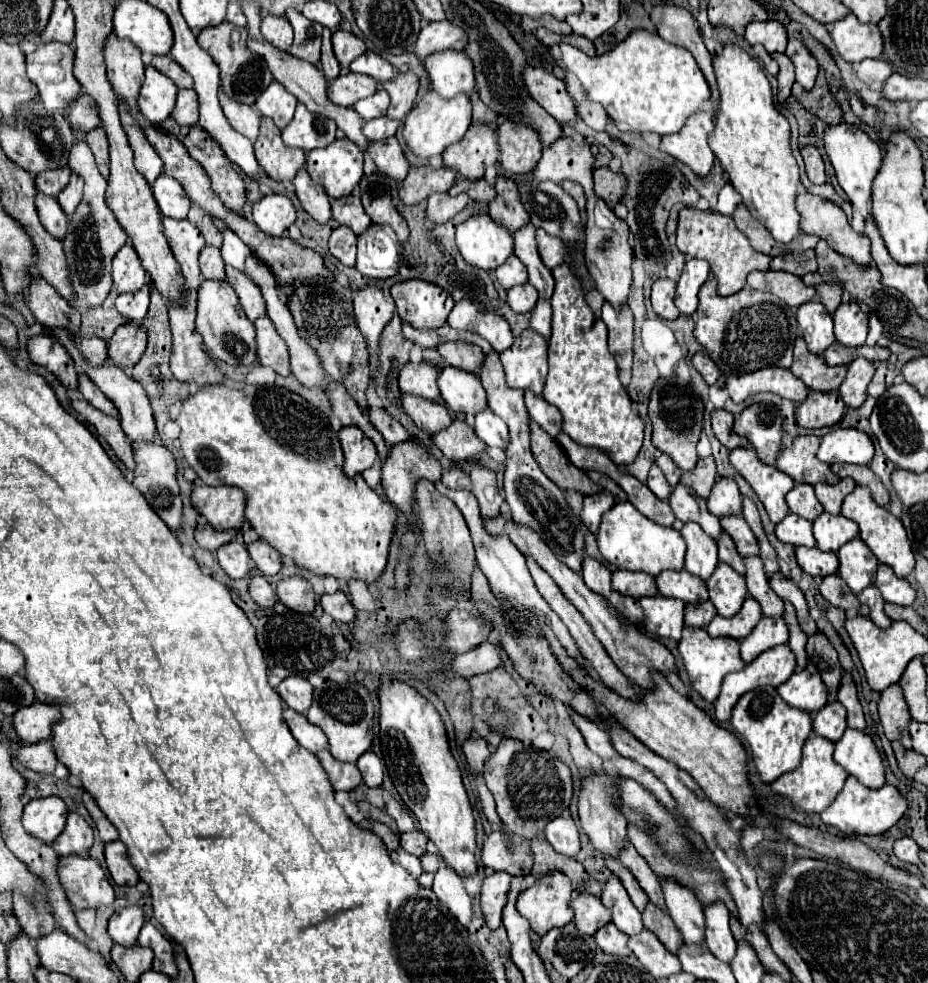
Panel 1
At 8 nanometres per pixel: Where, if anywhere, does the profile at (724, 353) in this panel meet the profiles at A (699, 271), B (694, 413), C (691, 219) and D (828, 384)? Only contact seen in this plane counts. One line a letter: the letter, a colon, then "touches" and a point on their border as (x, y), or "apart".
A: touches (697, 296)
B: apart
C: touches (723, 295)
D: touches (793, 351)

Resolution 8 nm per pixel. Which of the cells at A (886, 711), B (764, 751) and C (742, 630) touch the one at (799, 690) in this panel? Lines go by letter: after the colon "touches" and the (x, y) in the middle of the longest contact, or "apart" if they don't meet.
A: apart
B: touches (791, 705)
C: apart

